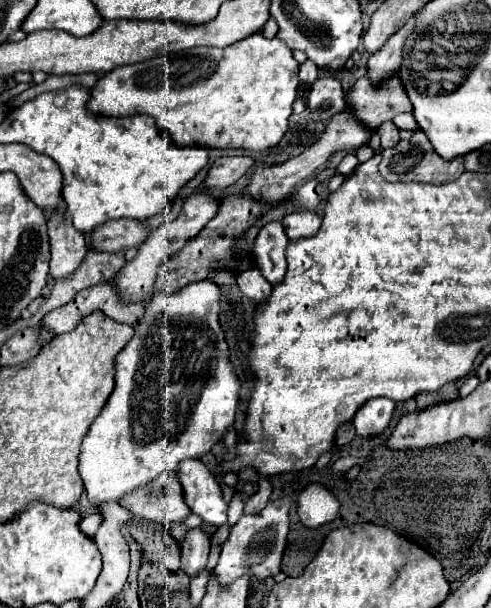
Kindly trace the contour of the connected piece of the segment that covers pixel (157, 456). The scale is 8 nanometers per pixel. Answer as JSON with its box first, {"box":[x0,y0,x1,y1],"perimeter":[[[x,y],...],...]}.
{"box":[79,281,239,507],"perimeter":[[[195,281],[185,285],[179,291],[167,291],[167,293],[157,293],[145,307],[145,317],[135,325],[135,335],[133,339],[119,351],[119,355],[115,357],[115,389],[109,397],[109,401],[105,403],[105,407],[101,409],[99,417],[95,417],[95,421],[91,423],[91,429],[85,433],[83,443],[81,443],[81,455],[79,455],[79,475],[83,479],[83,487],[85,493],[89,497],[89,501],[97,507],[103,501],[119,501],[119,497],[123,497],[125,493],[129,493],[129,489],[135,489],[139,485],[147,485],[151,483],[155,477],[159,477],[159,473],[163,471],[177,471],[179,461],[183,459],[201,459],[205,453],[211,451],[211,447],[223,439],[225,429],[229,425],[233,425],[235,421],[235,409],[237,409],[237,397],[239,397],[239,379],[233,371],[233,365],[229,361],[229,349],[223,337],[223,329],[219,325],[219,287],[209,281]]]}

